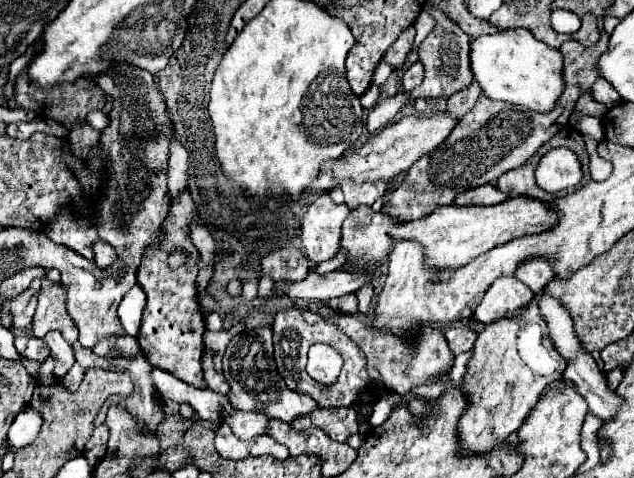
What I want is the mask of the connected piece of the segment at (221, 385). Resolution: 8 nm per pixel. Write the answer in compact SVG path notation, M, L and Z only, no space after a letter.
M203 356L203 372L205 372L205 380L207 380L207 384L209 384L209 388L213 392L229 396L229 392L231 392L229 382L225 380L225 376L221 376L221 374L215 372L215 368L211 364L211 356Z

